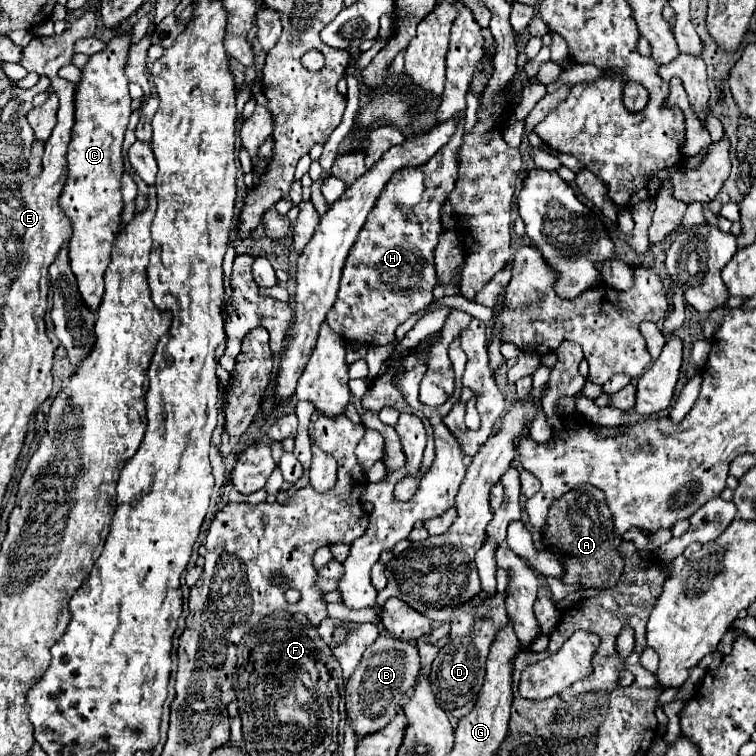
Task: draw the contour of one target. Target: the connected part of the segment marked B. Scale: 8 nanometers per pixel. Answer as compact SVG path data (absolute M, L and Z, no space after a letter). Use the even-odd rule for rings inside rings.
M380 633L378 639L366 647L358 671L348 683L348 711L356 729L356 737L364 737L382 729L398 711L398 701L404 691L414 683L420 669L418 647L410 641L396 641L388 633Z

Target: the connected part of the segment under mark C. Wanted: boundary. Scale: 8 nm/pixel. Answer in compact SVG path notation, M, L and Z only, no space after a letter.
M132 31L112 37L106 43L106 49L100 53L90 55L88 63L82 67L80 81L76 83L76 115L72 127L72 141L68 145L68 177L64 189L60 193L60 209L72 223L72 237L70 237L70 265L76 275L82 299L88 307L96 309L104 295L104 273L110 265L112 247L116 235L120 231L120 213L122 213L122 195L120 195L120 175L125 172L122 165L122 141L124 131L130 117L130 95L128 95L128 77L124 73L128 65L128 51L132 45Z

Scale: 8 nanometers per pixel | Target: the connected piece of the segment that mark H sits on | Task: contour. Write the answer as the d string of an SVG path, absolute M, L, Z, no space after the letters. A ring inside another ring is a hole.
M464 113L450 143L446 143L426 167L418 167L418 171L398 171L368 215L366 225L348 253L336 303L326 317L328 325L344 341L388 345L398 325L432 303L432 291L436 287L434 249L442 235L440 211L454 189L454 157L462 143L462 133Z

